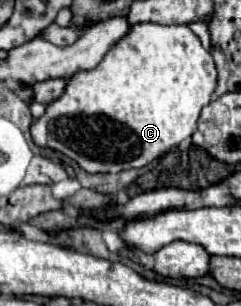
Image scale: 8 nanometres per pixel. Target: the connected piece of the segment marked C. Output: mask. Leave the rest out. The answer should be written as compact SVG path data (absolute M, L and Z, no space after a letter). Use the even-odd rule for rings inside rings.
M134 24L134 30L118 40L94 70L76 74L68 82L62 98L52 102L46 114L30 128L32 140L38 146L48 146L66 154L92 174L142 168L196 132L200 110L212 100L216 82L218 72L214 58L188 26Z

